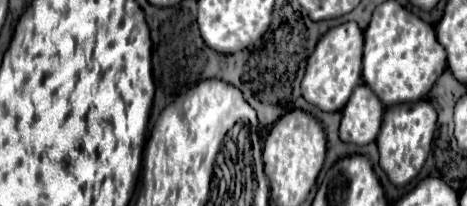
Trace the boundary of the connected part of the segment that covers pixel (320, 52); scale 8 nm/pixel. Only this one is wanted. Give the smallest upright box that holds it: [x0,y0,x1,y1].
[302,23,362,111]

